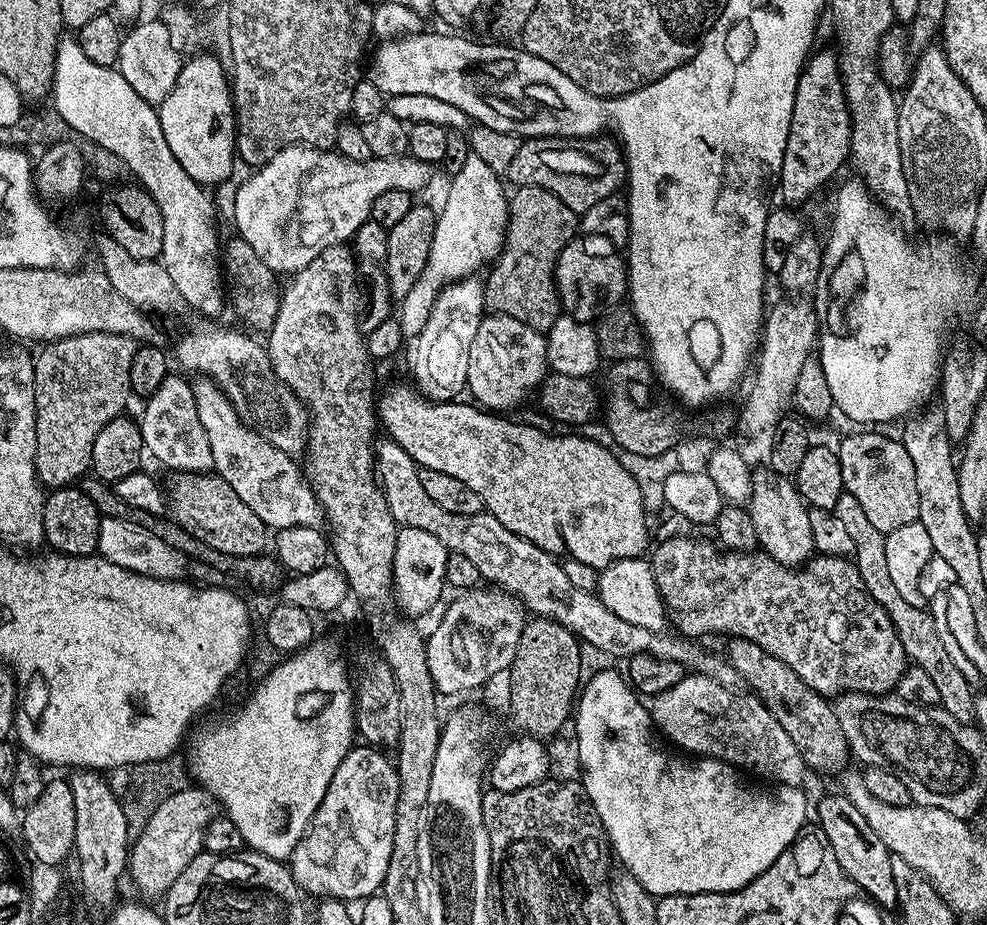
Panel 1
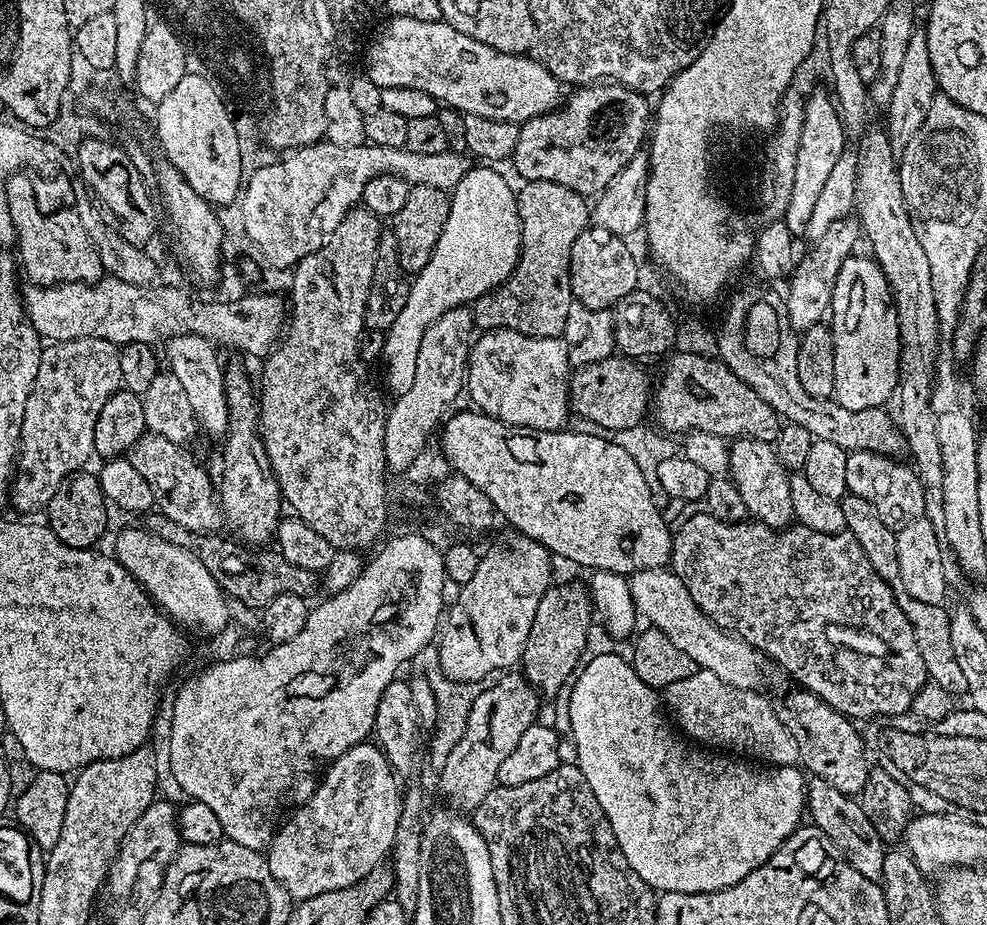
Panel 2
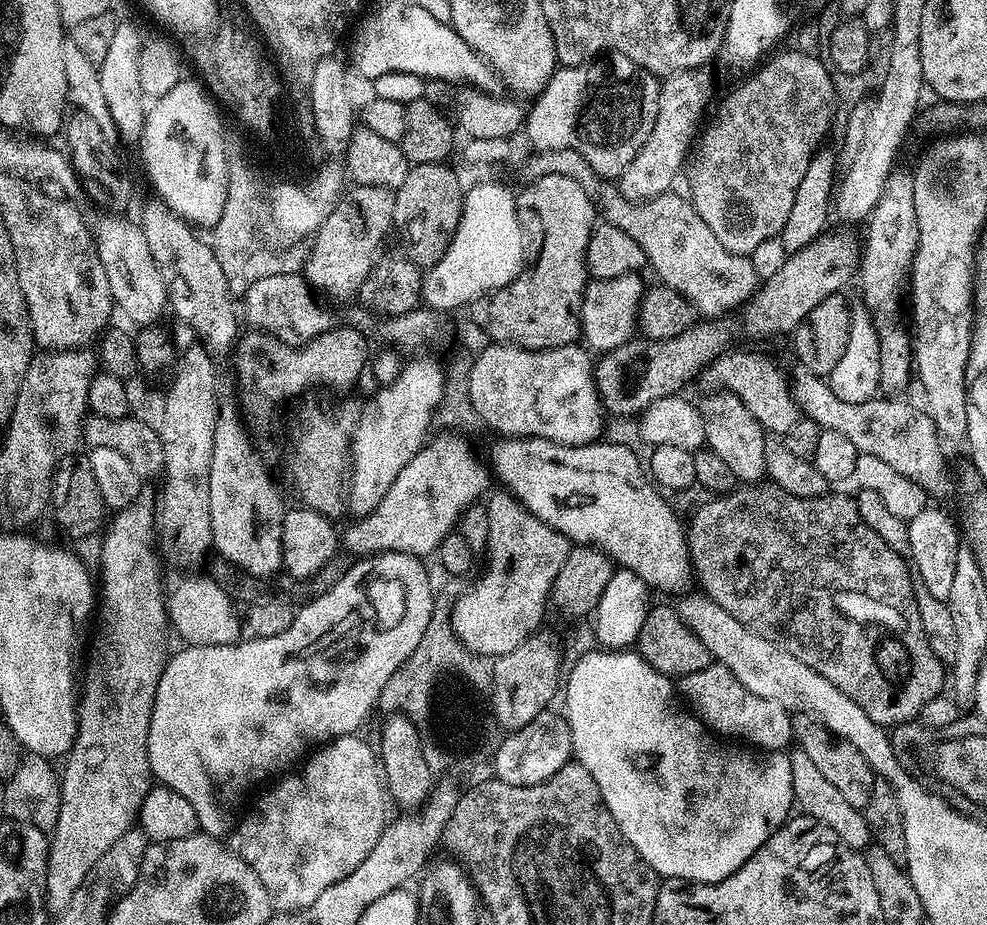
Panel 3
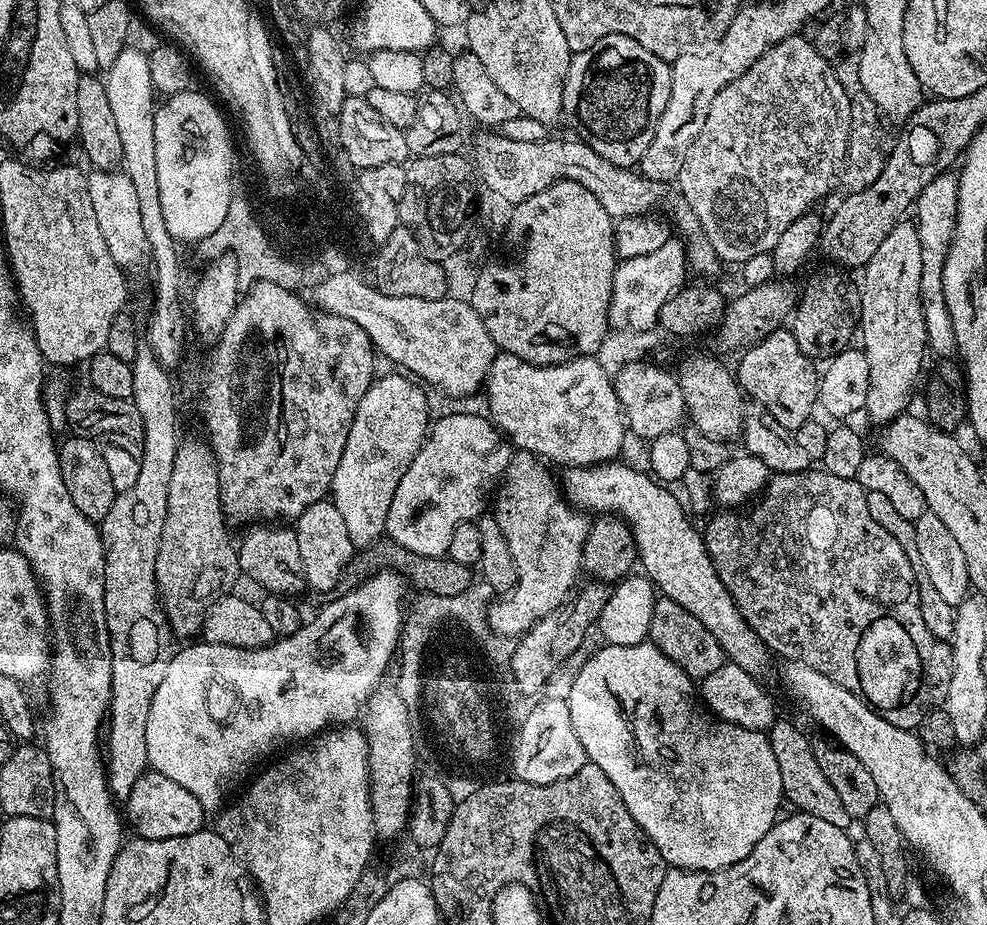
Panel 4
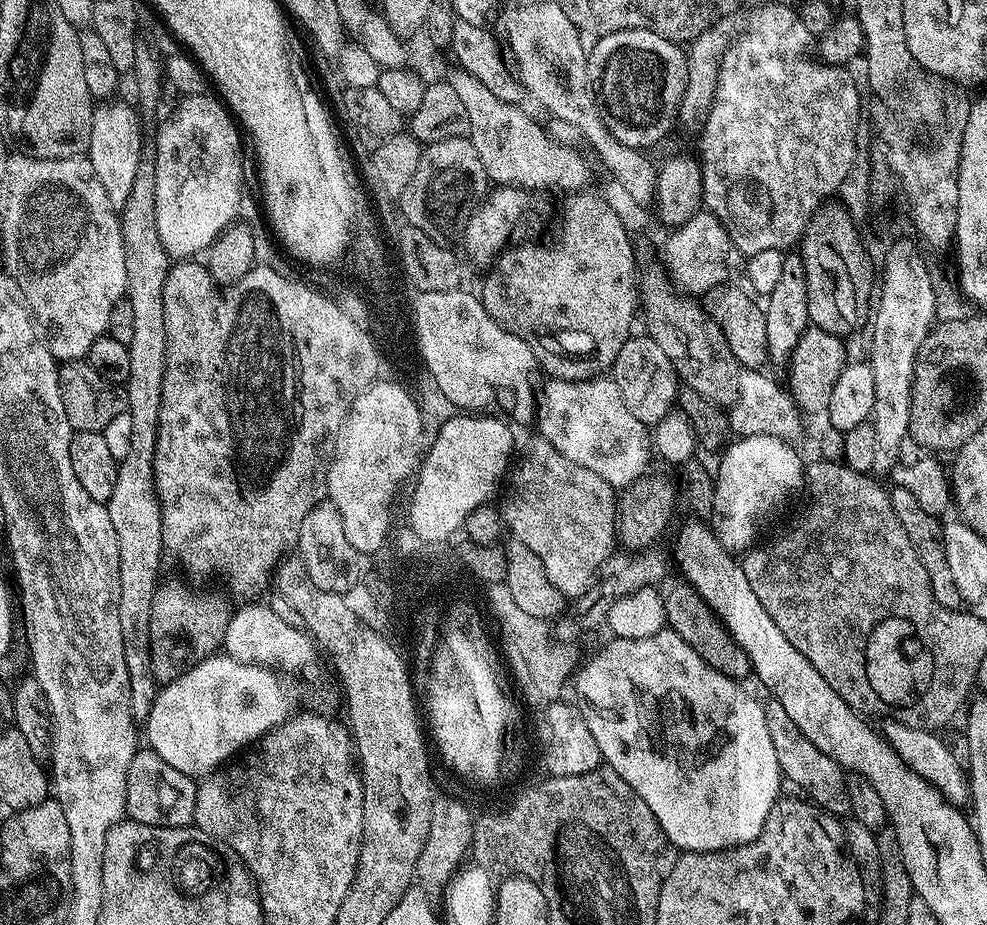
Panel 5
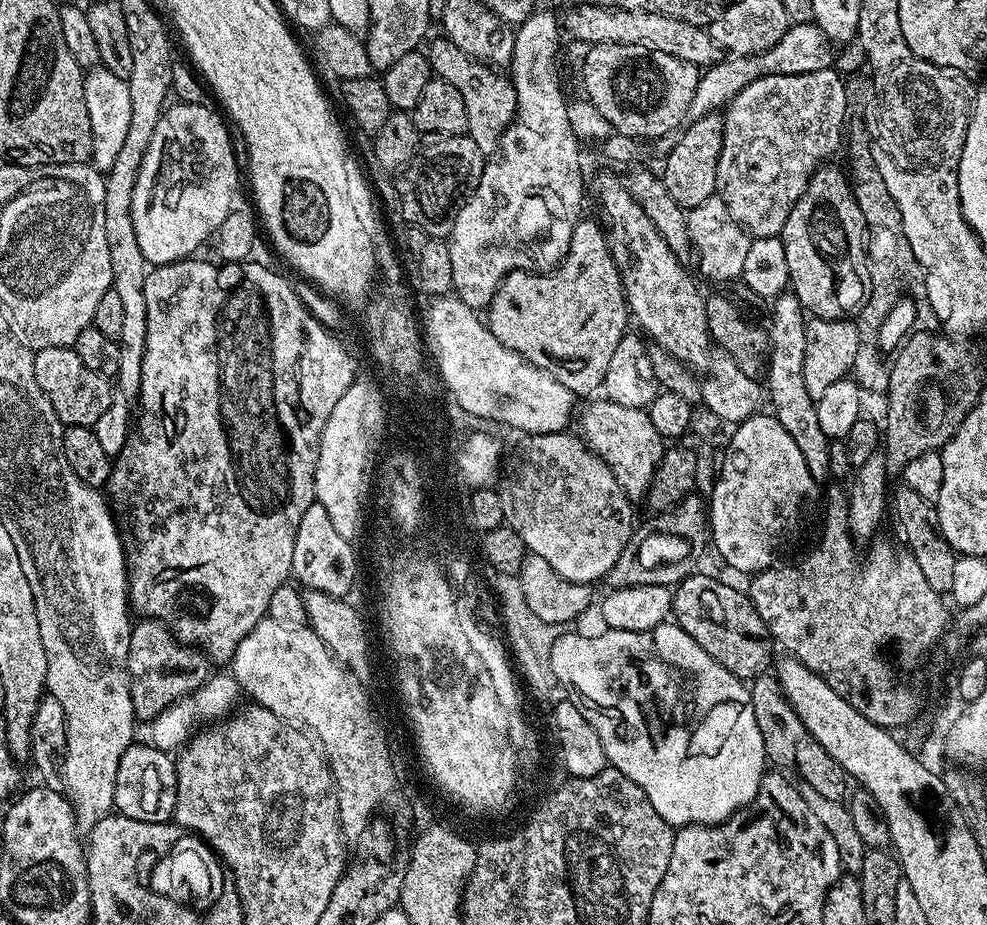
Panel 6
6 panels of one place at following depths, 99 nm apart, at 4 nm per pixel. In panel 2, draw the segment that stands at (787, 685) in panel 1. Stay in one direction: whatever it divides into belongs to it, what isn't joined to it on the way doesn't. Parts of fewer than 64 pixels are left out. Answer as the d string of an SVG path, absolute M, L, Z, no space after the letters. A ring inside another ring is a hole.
M792 686L789 692L775 697L772 709L774 714L778 714L778 722L790 730L790 738L798 742L799 763L809 773L812 771L815 779L834 786L834 790L842 790L842 794L853 798L859 797L862 786L866 786L866 774L870 767L870 753L861 729L856 729L857 725L849 717L834 710L822 698L799 686Z

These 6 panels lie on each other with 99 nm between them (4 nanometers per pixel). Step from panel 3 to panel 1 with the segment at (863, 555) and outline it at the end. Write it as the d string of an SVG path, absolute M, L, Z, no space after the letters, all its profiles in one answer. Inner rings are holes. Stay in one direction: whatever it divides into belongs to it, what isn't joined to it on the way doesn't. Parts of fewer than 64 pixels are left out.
M672 536L669 540L662 541L657 548L655 545L651 549L650 563L652 573L656 579L660 596L664 600L665 609L670 613L671 623L673 625L676 623L677 629L675 628L675 631L677 633L686 638L698 638L696 636L704 636L707 632L717 632L718 635L724 636L723 638L741 636L750 642L758 642L758 646L762 646L762 650L766 650L766 654L774 654L774 658L786 662L786 666L790 666L790 670L794 670L794 674L798 674L798 678L802 678L802 682L806 682L806 686L810 686L825 698L835 698L845 692L861 692L871 696L883 696L891 693L897 687L905 669L910 664L908 655L904 653L902 642L898 638L898 634L894 630L886 610L868 593L860 577L860 571L857 570L855 563L851 559L842 556L821 556L816 554L807 564L799 568L788 568L784 564L774 562L768 557L767 552L763 550L751 552L727 551L721 550L712 540L711 542L708 540L695 540L692 536Z

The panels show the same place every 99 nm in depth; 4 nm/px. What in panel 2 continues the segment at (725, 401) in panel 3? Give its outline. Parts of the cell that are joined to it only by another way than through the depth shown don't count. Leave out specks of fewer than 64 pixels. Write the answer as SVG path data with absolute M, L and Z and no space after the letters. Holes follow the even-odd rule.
M742 436L731 441L728 450L728 472L746 504L749 517L775 528L787 528L794 520L794 502L790 500L789 469L778 462L775 447L767 440Z

